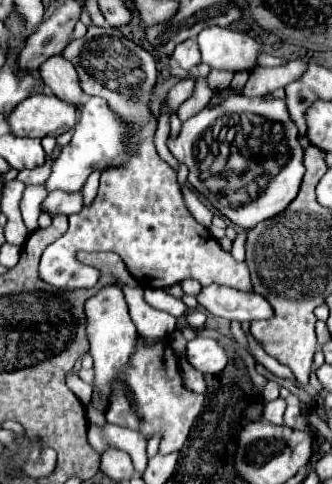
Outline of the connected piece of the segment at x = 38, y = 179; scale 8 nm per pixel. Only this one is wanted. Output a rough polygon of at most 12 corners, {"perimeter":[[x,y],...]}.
{"perimeter":[[51,157],[43,167],[23,169],[17,179],[25,185],[41,185],[49,177]]}

